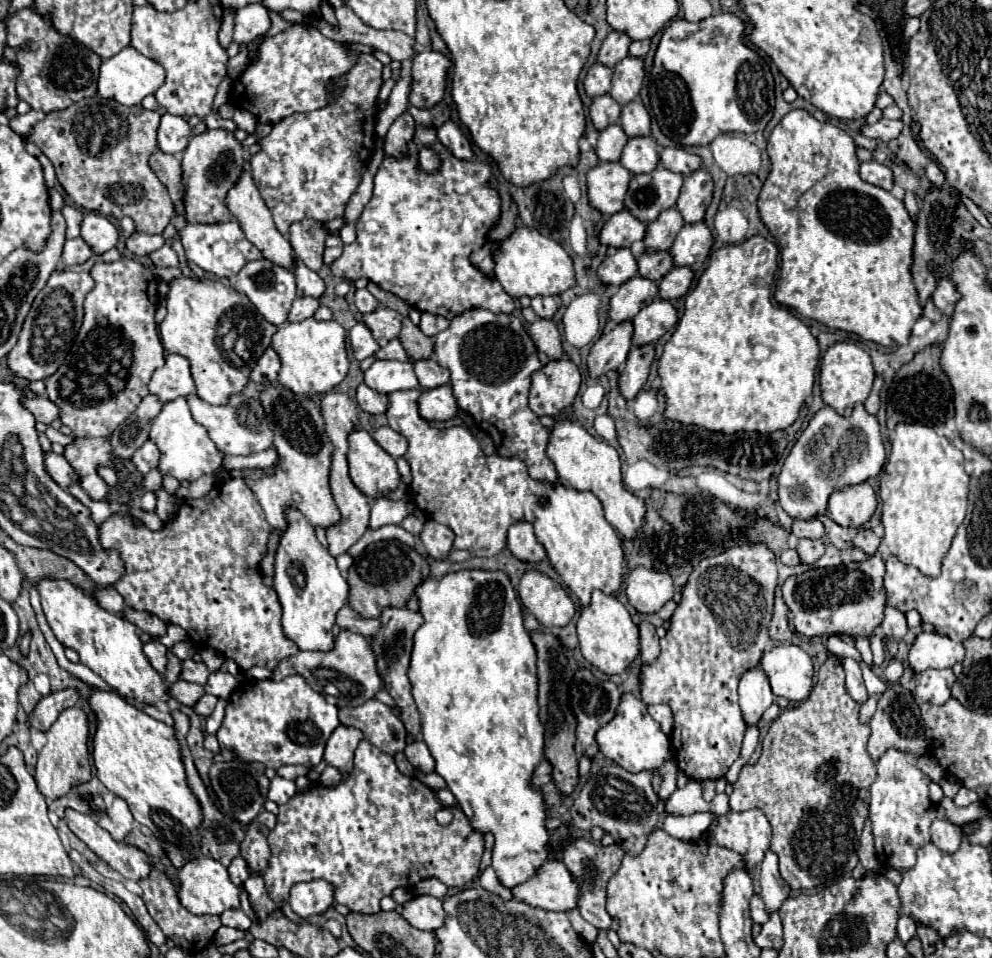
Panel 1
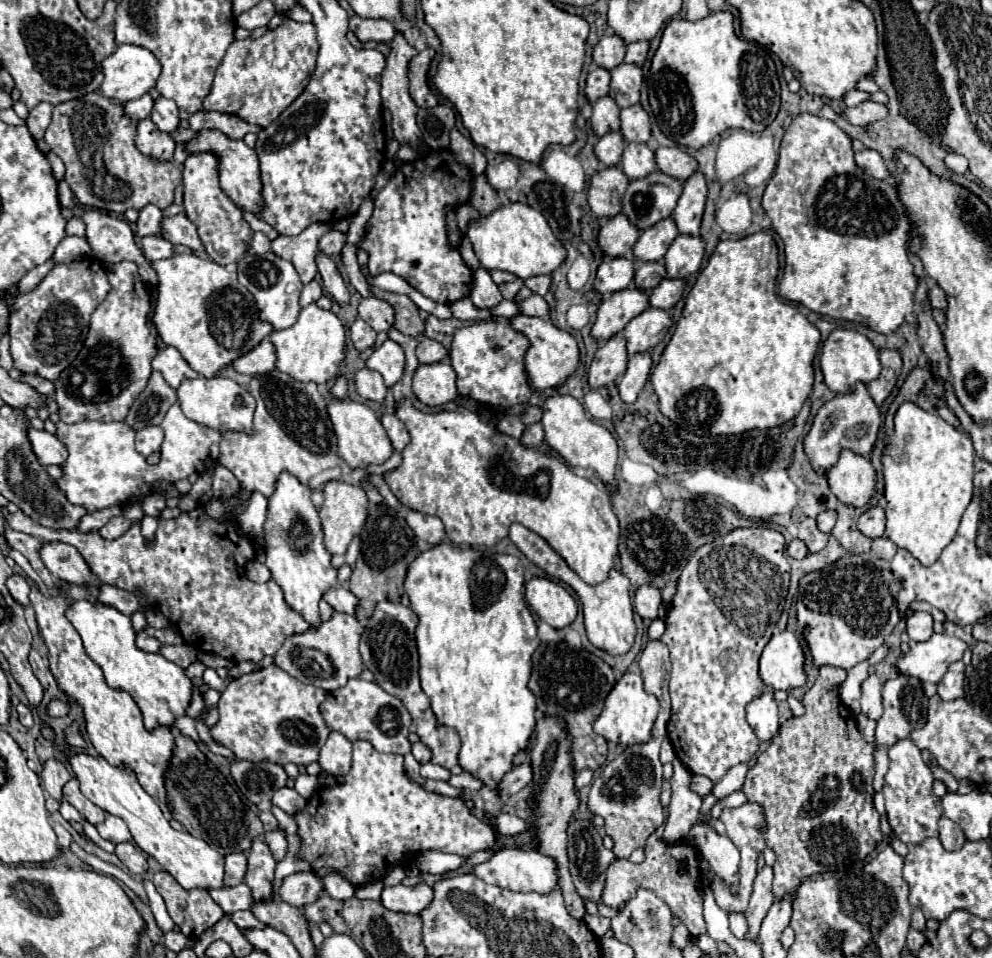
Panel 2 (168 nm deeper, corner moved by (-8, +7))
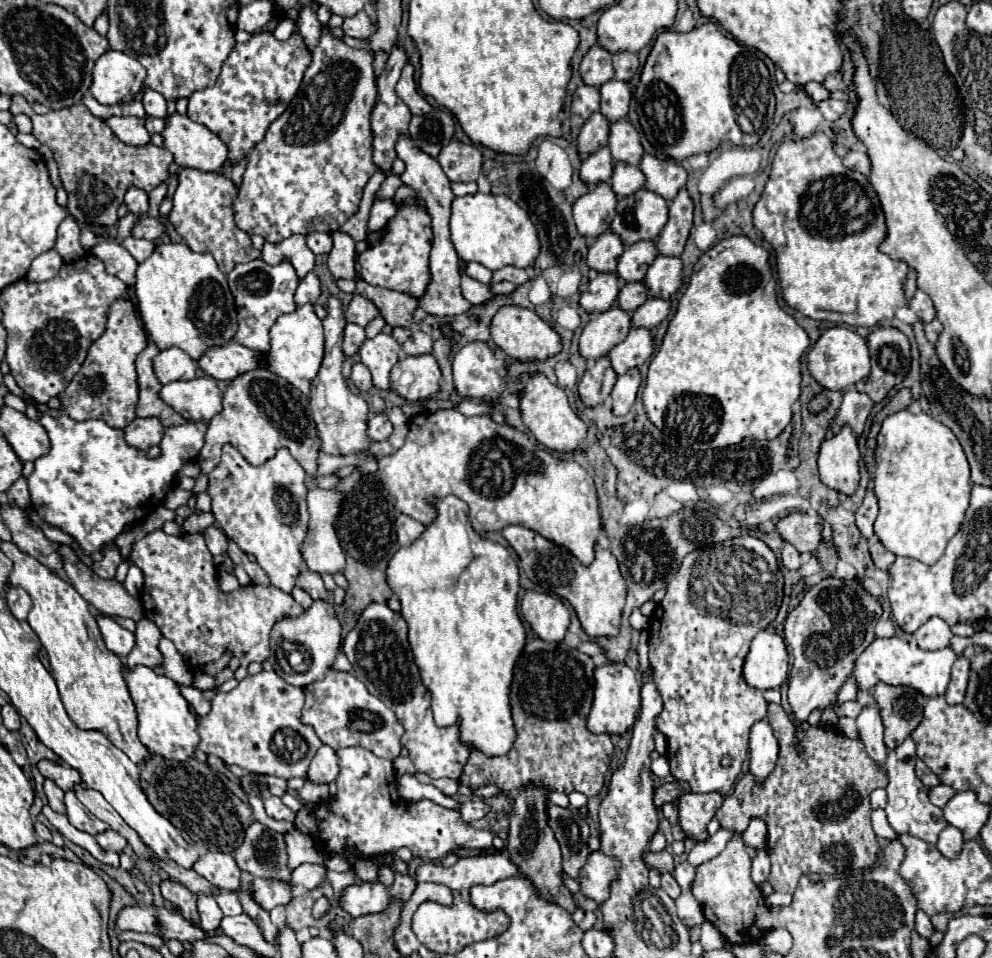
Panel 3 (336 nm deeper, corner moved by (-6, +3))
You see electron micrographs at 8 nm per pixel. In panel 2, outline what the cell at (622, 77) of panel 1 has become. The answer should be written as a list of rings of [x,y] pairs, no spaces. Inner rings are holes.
[[[621,63],[611,71],[611,85],[609,85],[609,97],[615,99],[615,103],[623,107],[631,107],[639,103],[639,89],[643,85],[643,73],[637,65]]]

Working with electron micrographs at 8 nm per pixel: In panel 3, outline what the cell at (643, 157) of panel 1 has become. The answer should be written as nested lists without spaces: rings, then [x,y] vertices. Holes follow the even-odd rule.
[[[623,161],[615,163],[611,187],[617,193],[617,197],[631,195],[631,191],[637,191],[643,185],[645,185],[645,175],[637,165],[629,165],[629,163],[623,163]]]

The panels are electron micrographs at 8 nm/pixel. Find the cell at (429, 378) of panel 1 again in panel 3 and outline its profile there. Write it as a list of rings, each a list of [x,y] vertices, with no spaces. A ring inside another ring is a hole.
[[[415,331],[409,341],[403,343],[405,355],[427,355],[433,351],[433,339],[423,331]]]

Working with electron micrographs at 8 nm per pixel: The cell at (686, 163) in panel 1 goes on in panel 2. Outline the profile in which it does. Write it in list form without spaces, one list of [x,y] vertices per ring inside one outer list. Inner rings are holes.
[[[659,147],[655,151],[655,163],[661,173],[673,175],[675,179],[681,181],[691,177],[697,169],[697,161],[677,147]]]

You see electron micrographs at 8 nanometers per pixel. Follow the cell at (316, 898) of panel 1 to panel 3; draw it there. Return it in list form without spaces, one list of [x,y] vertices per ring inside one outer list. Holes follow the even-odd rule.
[[[249,879],[251,883],[251,891],[255,895],[255,901],[271,911],[273,907],[279,907],[279,905],[287,905],[291,903],[293,899],[293,893],[291,893],[291,883],[285,883],[285,881],[277,881],[277,879]]]

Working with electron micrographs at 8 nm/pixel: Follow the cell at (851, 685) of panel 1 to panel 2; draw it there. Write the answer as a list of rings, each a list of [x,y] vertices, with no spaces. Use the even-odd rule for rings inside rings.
[[[869,675],[863,681],[863,697],[861,697],[861,713],[865,713],[869,719],[877,721],[883,715],[881,705],[881,683],[875,675]]]

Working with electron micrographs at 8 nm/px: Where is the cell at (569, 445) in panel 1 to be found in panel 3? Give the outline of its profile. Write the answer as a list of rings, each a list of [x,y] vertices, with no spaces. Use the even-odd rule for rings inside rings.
[[[525,375],[523,385],[525,385],[525,393],[521,395],[521,415],[525,425],[535,435],[535,439],[551,451],[583,453],[589,425],[581,417],[577,417],[577,413],[571,409],[565,391],[549,383],[545,375],[535,375],[535,377]]]

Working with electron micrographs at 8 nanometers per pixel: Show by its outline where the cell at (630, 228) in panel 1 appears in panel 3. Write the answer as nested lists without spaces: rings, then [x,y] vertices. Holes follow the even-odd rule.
[[[605,231],[591,243],[587,265],[599,273],[611,273],[617,269],[617,263],[623,251],[625,251],[625,245],[619,239],[619,235],[615,235],[613,231]]]

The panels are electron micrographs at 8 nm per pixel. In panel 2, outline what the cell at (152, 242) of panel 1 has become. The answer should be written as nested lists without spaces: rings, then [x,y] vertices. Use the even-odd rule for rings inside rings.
[[[145,205],[139,209],[139,219],[137,219],[137,235],[159,235],[161,231],[161,209],[155,205]]]

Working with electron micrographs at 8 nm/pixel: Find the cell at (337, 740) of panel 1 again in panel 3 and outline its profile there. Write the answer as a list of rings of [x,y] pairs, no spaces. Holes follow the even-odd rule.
[[[323,745],[317,755],[311,761],[307,777],[315,783],[331,783],[339,775],[339,761],[337,761],[337,751],[329,745]]]

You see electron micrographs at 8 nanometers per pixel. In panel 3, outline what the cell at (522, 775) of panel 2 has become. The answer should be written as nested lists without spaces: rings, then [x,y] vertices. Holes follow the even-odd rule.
[[[469,799],[469,801],[463,801],[461,805],[461,815],[463,819],[467,819],[467,823],[471,821],[477,821],[477,819],[483,819],[487,813],[489,813],[489,805],[485,805],[483,799]]]

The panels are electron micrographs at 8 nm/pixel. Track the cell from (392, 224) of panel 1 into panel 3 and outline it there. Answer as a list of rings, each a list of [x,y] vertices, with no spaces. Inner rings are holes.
[[[409,203],[397,205],[397,213],[385,225],[385,235],[359,255],[361,279],[365,279],[369,285],[401,291],[421,299],[425,295],[427,285],[431,283],[429,251],[431,251],[431,217],[425,205],[409,205]]]

